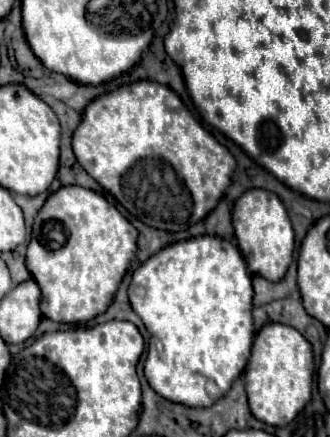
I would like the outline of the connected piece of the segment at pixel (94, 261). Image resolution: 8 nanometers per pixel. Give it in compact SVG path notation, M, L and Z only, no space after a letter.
M63 186L55 194L47 198L39 214L33 222L33 238L27 248L25 266L31 272L33 280L37 280L41 288L41 312L45 318L61 324L85 324L95 316L103 314L131 260L137 252L137 230L119 214L115 206L111 206L101 194L81 188L81 186Z

